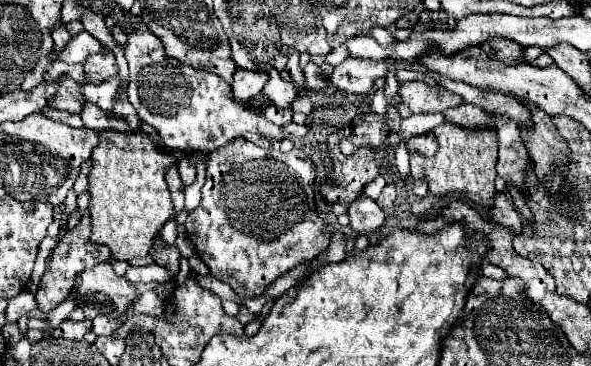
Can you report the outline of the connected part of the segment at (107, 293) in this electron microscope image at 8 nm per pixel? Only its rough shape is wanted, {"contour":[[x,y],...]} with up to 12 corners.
{"contour":[[112,264],[84,270],[76,282],[86,318],[126,316],[136,288]]}

